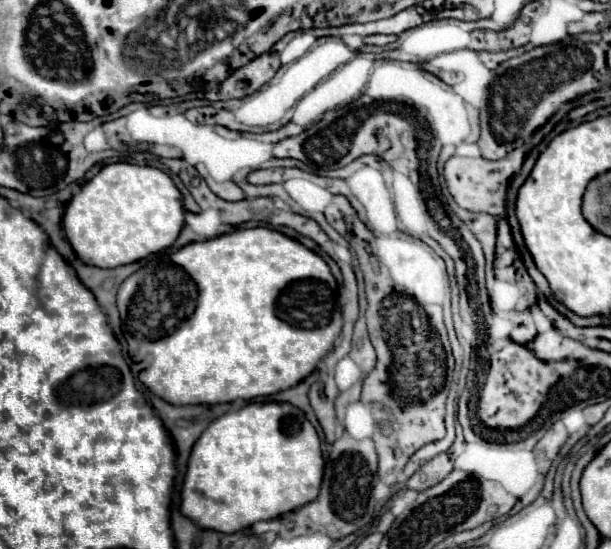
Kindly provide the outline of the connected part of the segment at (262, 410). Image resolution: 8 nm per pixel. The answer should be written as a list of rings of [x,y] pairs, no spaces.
[[[288,402],[246,404],[236,412],[228,412],[214,420],[194,444],[188,460],[188,472],[182,486],[182,514],[202,528],[218,532],[238,532],[254,522],[272,520],[294,508],[300,508],[318,498],[322,482],[324,458],[320,438],[306,414]]]

